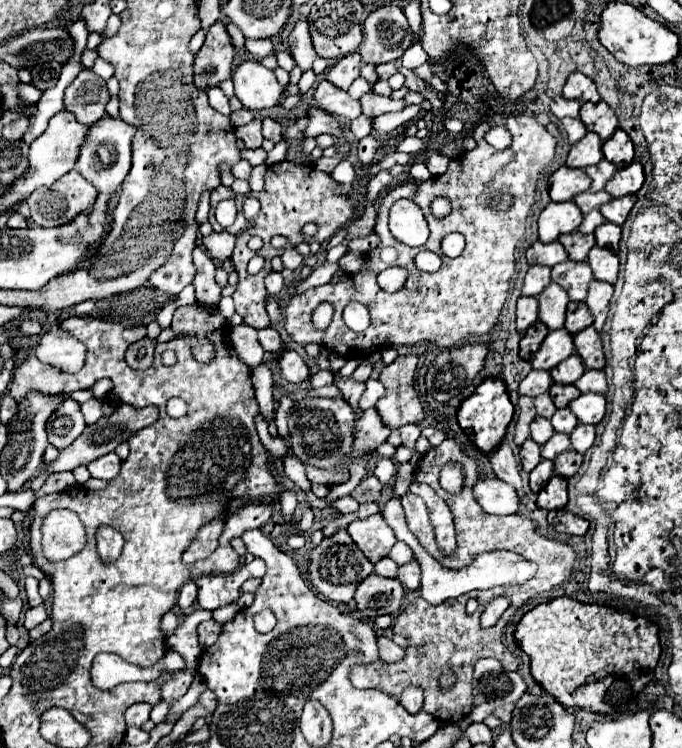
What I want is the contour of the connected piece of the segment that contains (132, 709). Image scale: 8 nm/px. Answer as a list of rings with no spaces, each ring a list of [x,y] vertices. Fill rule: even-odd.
[[[134,703],[134,705],[130,705],[126,709],[126,713],[124,713],[126,725],[142,727],[150,719],[150,711],[152,711],[152,705],[148,705],[148,703]]]

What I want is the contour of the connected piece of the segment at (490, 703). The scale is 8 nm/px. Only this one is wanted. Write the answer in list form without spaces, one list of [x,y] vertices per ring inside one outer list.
[[[480,659],[474,667],[474,707],[470,711],[472,723],[488,717],[498,705],[516,703],[526,691],[526,683],[518,673],[502,669],[496,659]]]

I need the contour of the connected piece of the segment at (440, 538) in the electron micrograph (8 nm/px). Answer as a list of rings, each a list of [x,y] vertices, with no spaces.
[[[412,481],[410,485],[410,493],[418,495],[424,499],[428,513],[430,513],[430,521],[434,527],[434,535],[436,535],[436,543],[438,549],[444,555],[454,555],[456,549],[456,537],[454,537],[454,525],[452,525],[452,513],[448,509],[448,505],[434,493],[432,487],[428,487],[426,483],[418,483]]]

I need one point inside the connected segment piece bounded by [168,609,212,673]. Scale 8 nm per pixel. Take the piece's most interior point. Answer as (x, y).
(184, 640)

